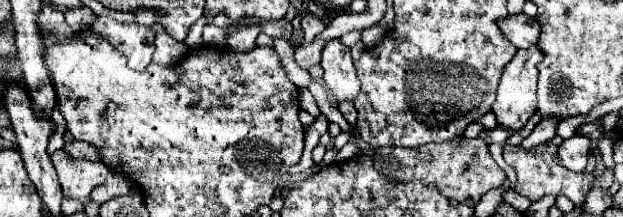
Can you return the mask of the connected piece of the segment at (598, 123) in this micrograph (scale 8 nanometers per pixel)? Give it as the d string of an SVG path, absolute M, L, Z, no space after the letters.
M597 118L595 122L587 122L587 124L583 124L581 128L577 128L577 134L581 134L581 136L589 136L591 138L591 148L589 148L589 154L599 154L599 148L597 148L597 140L601 138L601 134L603 134L605 130L603 130L603 120L601 118Z

